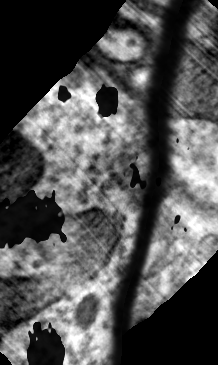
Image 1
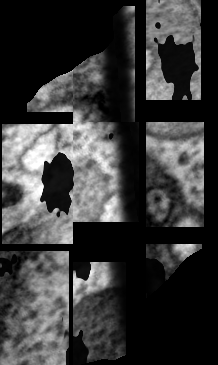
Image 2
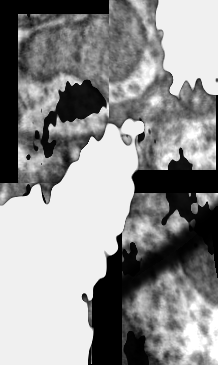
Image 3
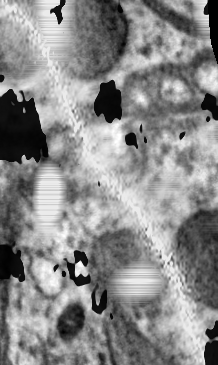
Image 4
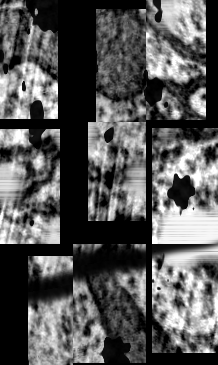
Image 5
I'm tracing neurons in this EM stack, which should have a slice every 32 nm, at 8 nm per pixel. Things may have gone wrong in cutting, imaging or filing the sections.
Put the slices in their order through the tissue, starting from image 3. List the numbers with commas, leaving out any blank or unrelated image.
3, 5, 1, 4, 2

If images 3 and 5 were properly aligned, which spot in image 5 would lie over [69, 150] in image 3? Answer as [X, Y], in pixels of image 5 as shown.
[31, 156]

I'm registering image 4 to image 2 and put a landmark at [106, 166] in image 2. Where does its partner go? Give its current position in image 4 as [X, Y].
[112, 228]

